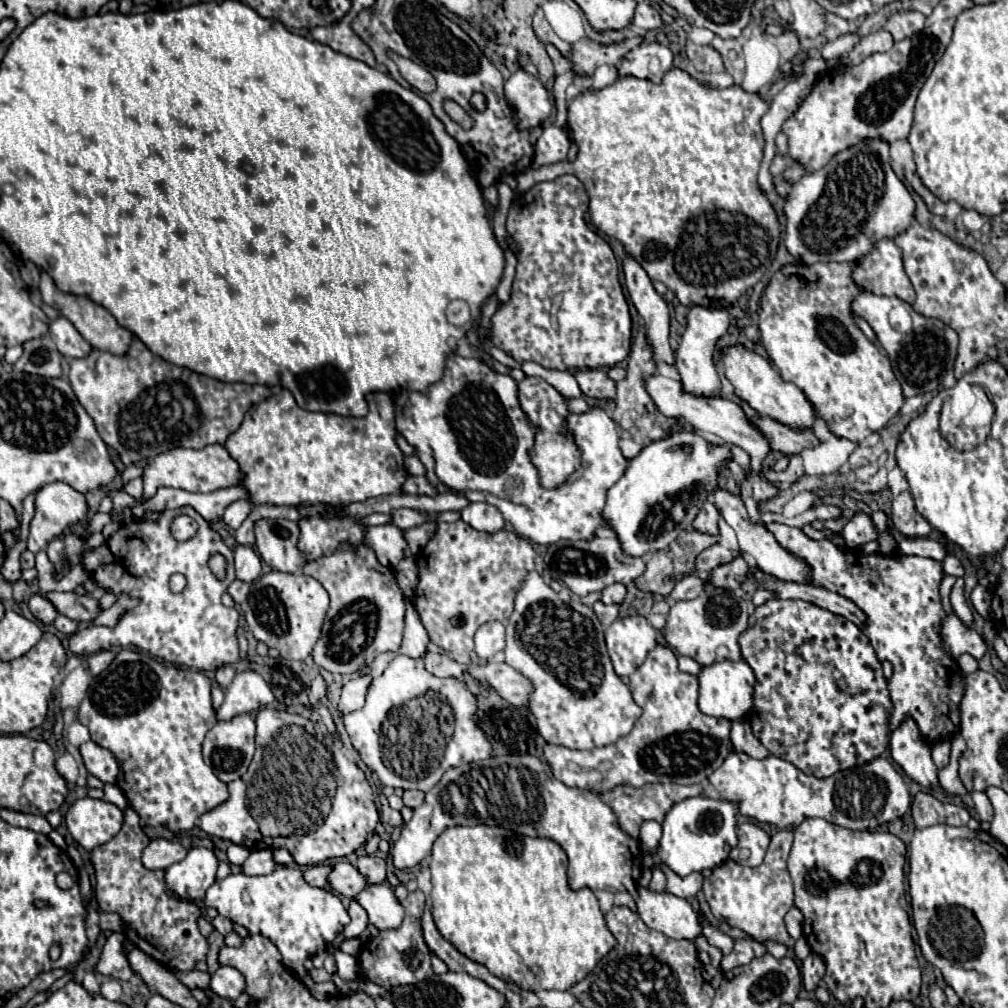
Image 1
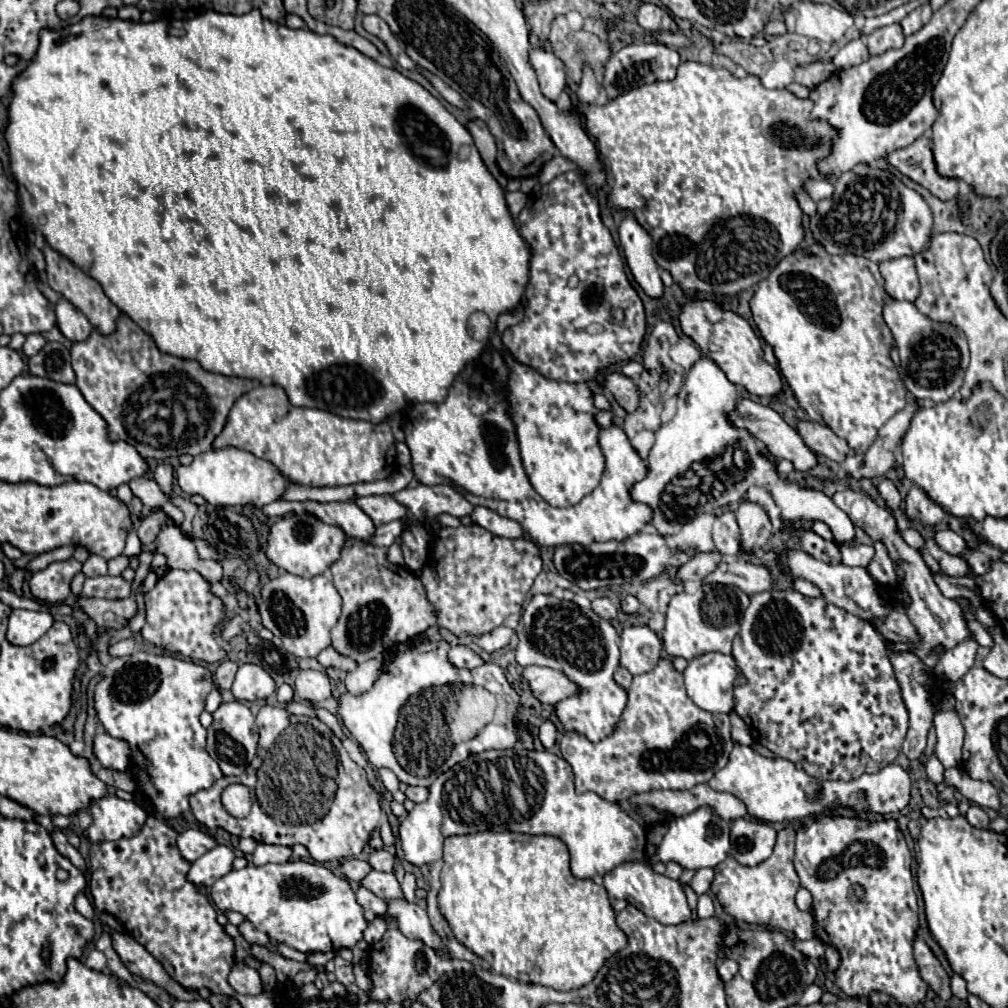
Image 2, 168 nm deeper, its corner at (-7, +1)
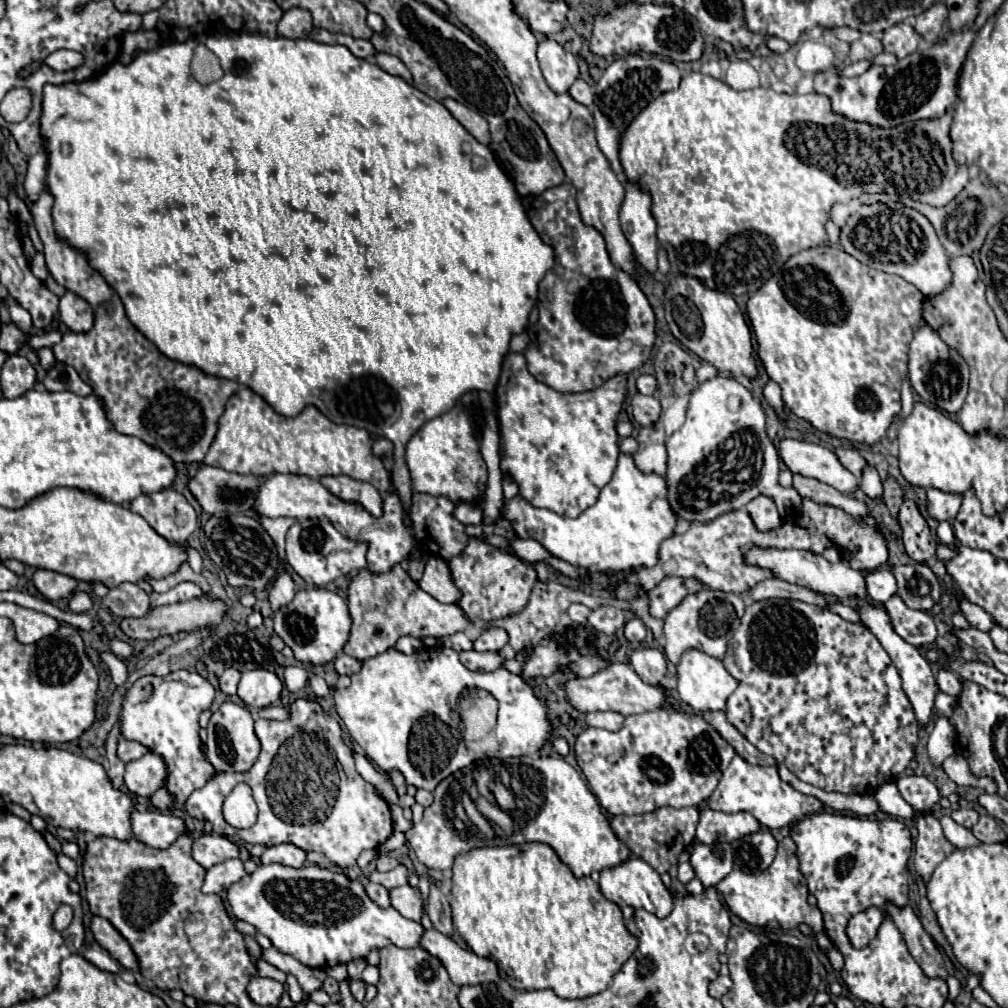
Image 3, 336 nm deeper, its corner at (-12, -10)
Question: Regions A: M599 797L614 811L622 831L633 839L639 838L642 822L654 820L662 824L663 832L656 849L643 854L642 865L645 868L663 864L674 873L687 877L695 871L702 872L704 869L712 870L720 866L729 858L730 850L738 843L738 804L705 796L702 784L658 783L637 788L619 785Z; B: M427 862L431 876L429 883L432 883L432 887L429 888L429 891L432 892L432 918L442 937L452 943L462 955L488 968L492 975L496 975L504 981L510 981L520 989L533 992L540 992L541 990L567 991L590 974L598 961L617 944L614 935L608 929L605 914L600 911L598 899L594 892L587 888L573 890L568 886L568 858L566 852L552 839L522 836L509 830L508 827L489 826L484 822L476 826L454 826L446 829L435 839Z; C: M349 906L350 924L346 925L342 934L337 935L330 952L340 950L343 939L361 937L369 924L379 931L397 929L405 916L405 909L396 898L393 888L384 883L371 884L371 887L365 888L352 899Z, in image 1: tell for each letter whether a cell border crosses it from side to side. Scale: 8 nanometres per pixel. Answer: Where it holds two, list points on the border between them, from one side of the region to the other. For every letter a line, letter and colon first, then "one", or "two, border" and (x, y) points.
A: two, border (704, 796), (692, 795), (676, 802), (664, 815), (662, 824)
B: one
C: two, border (355, 899), (364, 909), (369, 923)

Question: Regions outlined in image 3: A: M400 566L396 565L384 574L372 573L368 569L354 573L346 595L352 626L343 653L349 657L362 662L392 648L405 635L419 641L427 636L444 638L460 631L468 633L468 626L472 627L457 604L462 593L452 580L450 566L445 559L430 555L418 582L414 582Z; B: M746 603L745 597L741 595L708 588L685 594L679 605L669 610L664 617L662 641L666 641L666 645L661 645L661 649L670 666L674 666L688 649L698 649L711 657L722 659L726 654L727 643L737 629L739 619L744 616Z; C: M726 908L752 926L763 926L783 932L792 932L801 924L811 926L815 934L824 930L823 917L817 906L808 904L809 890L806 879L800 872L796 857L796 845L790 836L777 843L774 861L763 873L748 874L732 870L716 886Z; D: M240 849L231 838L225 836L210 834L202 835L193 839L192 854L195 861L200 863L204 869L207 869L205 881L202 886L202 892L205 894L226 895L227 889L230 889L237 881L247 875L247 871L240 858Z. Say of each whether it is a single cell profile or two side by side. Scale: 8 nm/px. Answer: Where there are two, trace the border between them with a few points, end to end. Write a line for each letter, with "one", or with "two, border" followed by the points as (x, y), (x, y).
A: two, border (418, 582), (417, 584), (423, 590), (441, 602), (456, 604)
B: one
C: one
D: two, border (238, 858), (227, 858), (207, 869)

